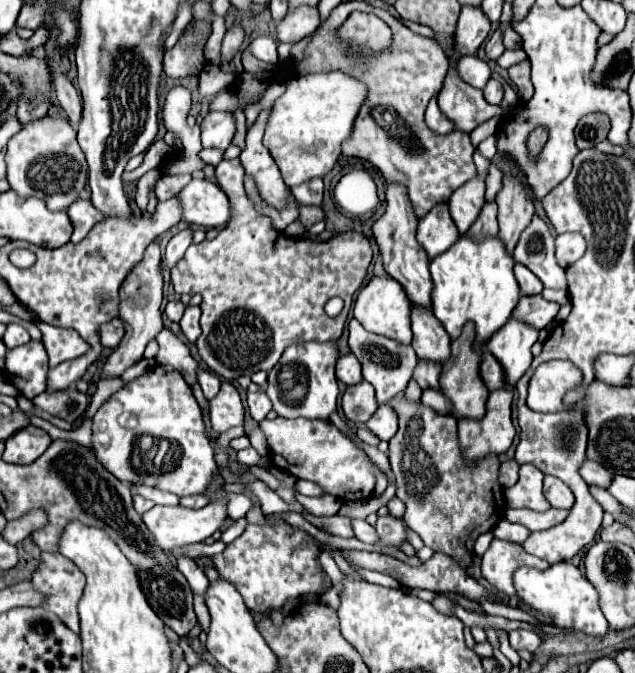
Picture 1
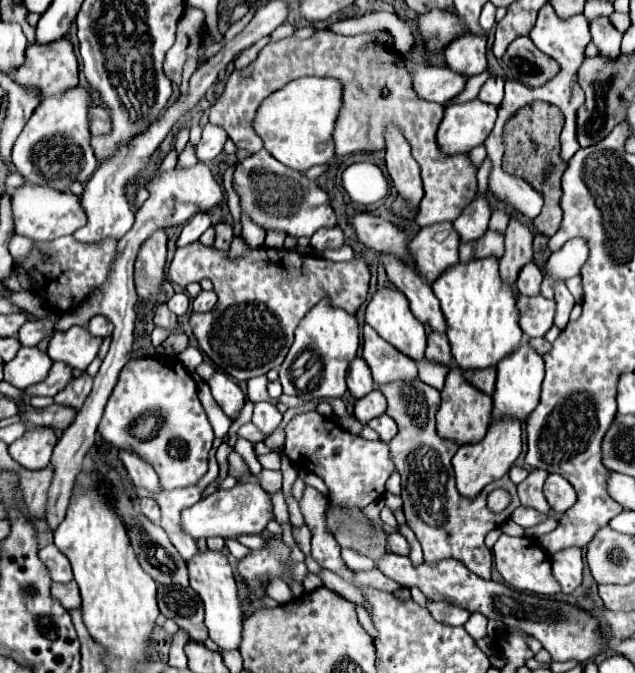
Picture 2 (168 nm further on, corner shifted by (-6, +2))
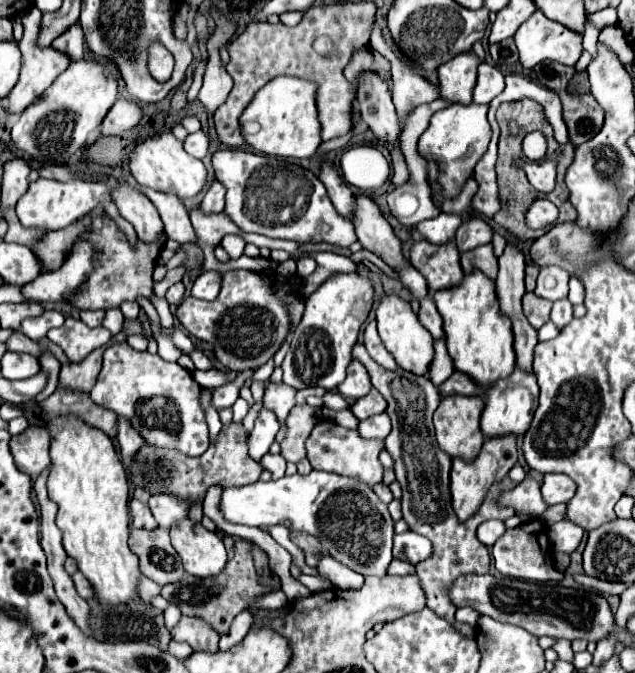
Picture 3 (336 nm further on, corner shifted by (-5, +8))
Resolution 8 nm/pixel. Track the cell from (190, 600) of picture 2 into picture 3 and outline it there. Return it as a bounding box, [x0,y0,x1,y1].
[161,539,269,633]

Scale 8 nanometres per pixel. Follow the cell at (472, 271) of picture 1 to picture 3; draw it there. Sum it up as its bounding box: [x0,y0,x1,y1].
[433,271,515,389]

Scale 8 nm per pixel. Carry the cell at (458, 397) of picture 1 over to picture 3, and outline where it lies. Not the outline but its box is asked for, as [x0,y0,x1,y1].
[433,397,483,461]

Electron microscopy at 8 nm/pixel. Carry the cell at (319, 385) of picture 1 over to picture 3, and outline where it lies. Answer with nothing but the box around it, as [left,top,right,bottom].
[283,273,373,389]

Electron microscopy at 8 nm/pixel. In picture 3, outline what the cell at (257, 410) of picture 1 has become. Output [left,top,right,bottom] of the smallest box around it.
[249,409,279,461]

